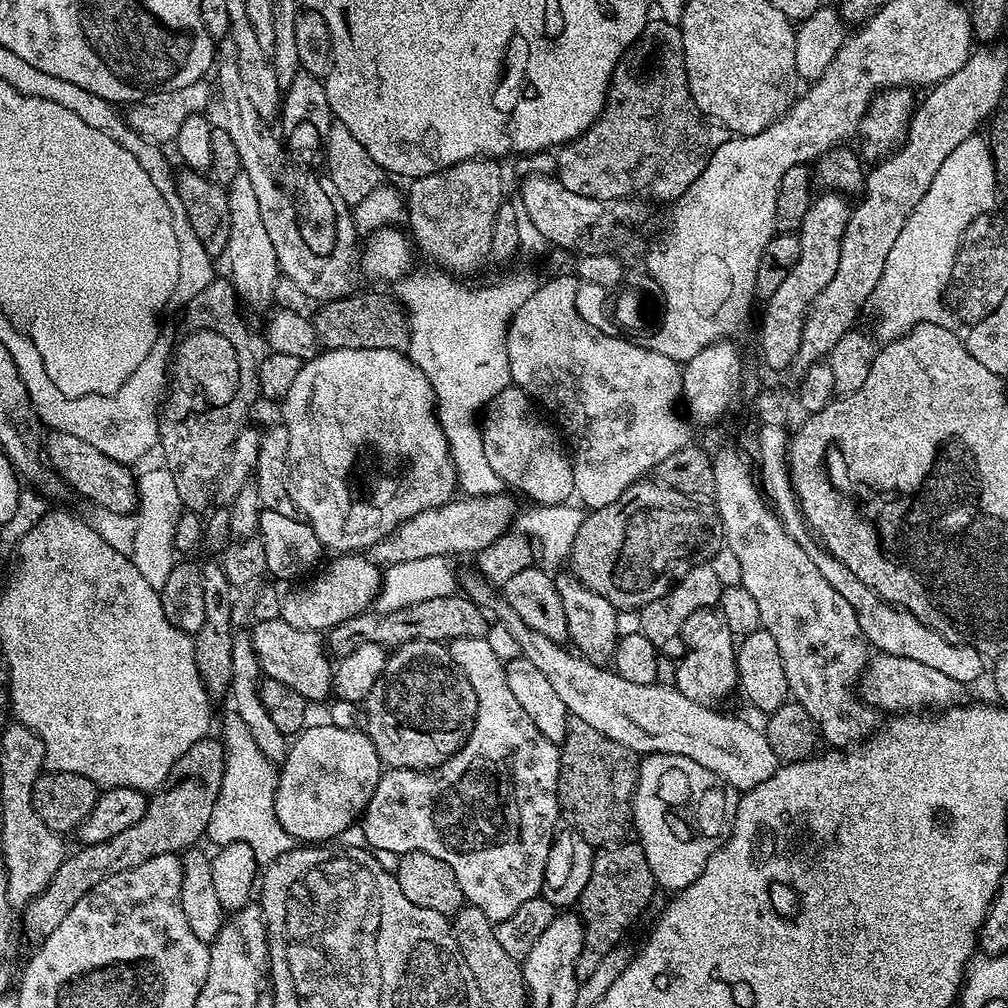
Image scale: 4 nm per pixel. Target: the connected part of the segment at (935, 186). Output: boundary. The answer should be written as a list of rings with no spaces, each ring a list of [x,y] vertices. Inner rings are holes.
[[[977,134],[966,138],[962,146],[950,150],[950,158],[946,158],[946,162],[942,162],[942,166],[939,167],[938,174],[934,174],[934,182],[930,182],[930,190],[922,194],[922,202],[918,202],[918,206],[914,206],[914,214],[906,218],[906,226],[902,226],[902,234],[898,234],[894,247],[890,249],[886,266],[882,266],[882,278],[878,278],[878,286],[874,286],[868,299],[866,312],[872,315],[872,320],[876,323],[874,336],[877,341],[897,340],[899,336],[906,335],[919,323],[953,327],[953,314],[944,303],[944,291],[950,282],[950,270],[954,270],[954,258],[958,254],[958,246],[966,226],[970,226],[974,218],[991,213],[995,209],[992,207],[996,204],[996,192],[998,193],[998,185],[992,150],[983,135]]]

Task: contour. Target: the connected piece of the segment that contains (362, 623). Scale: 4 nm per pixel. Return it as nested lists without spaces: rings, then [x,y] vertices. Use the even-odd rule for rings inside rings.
[[[456,593],[443,598],[414,603],[402,610],[378,612],[367,610],[331,628],[327,635],[329,649],[338,656],[352,653],[366,642],[381,644],[385,648],[396,648],[406,641],[451,642],[458,637],[486,638],[491,621],[487,613],[478,607],[467,595]]]

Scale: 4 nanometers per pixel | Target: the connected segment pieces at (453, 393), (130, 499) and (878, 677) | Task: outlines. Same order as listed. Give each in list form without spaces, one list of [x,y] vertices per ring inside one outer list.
[[[413,270],[401,280],[395,281],[394,295],[400,302],[408,318],[408,350],[406,355],[419,366],[422,374],[432,387],[436,396],[436,416],[450,446],[452,461],[456,467],[456,482],[464,496],[486,496],[499,493],[502,482],[494,474],[494,466],[486,458],[482,447],[482,413],[489,402],[502,390],[512,384],[510,358],[506,350],[508,324],[512,315],[534,294],[538,279],[532,272],[516,272],[509,280],[496,284],[493,288],[460,288],[461,281],[442,270],[419,272]]]
[[[49,431],[47,433],[48,441],[44,444],[44,452],[48,455],[48,460],[52,463],[51,471],[59,476],[65,485],[70,484],[76,488],[77,492],[85,496],[97,508],[105,508],[114,514],[126,514],[127,512],[135,512],[138,507],[138,480],[134,475],[133,469],[126,464],[114,462],[114,458],[106,458],[106,454],[102,454],[102,450],[94,450],[94,446],[90,446],[90,442],[82,442],[82,438],[74,438],[74,434],[66,434],[65,432]]]
[[[885,652],[869,659],[858,681],[860,699],[878,710],[885,708],[888,714],[896,714],[901,710],[940,710],[953,702],[963,701],[964,692],[965,685],[954,682],[954,678],[946,678],[946,674],[932,669],[931,666]]]

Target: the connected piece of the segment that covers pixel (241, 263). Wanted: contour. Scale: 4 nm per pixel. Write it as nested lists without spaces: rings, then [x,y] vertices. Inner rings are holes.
[[[240,171],[238,178],[234,178],[234,182],[227,185],[226,191],[230,208],[230,234],[226,251],[229,272],[227,275],[236,289],[239,303],[245,309],[248,307],[252,312],[267,313],[274,304],[274,286],[282,276],[274,245],[266,234],[261,212],[258,211],[257,197],[244,171]]]

